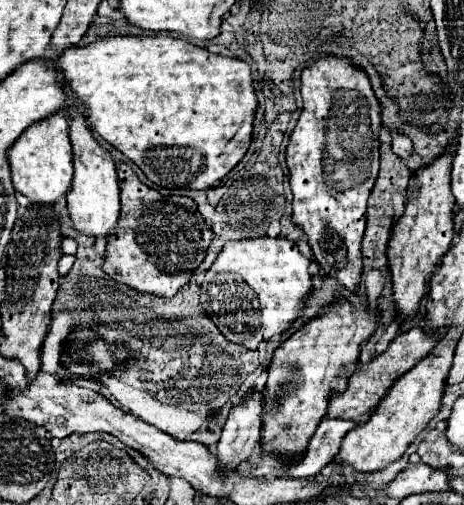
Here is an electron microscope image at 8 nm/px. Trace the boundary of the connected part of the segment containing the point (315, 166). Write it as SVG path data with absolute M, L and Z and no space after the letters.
M319 54L319 58L301 74L303 110L287 144L287 168L293 192L293 222L303 228L315 260L323 272L339 278L347 290L359 286L361 264L361 238L365 230L367 198L379 172L379 130L381 106L373 94L369 76L363 68L355 66L351 58Z

